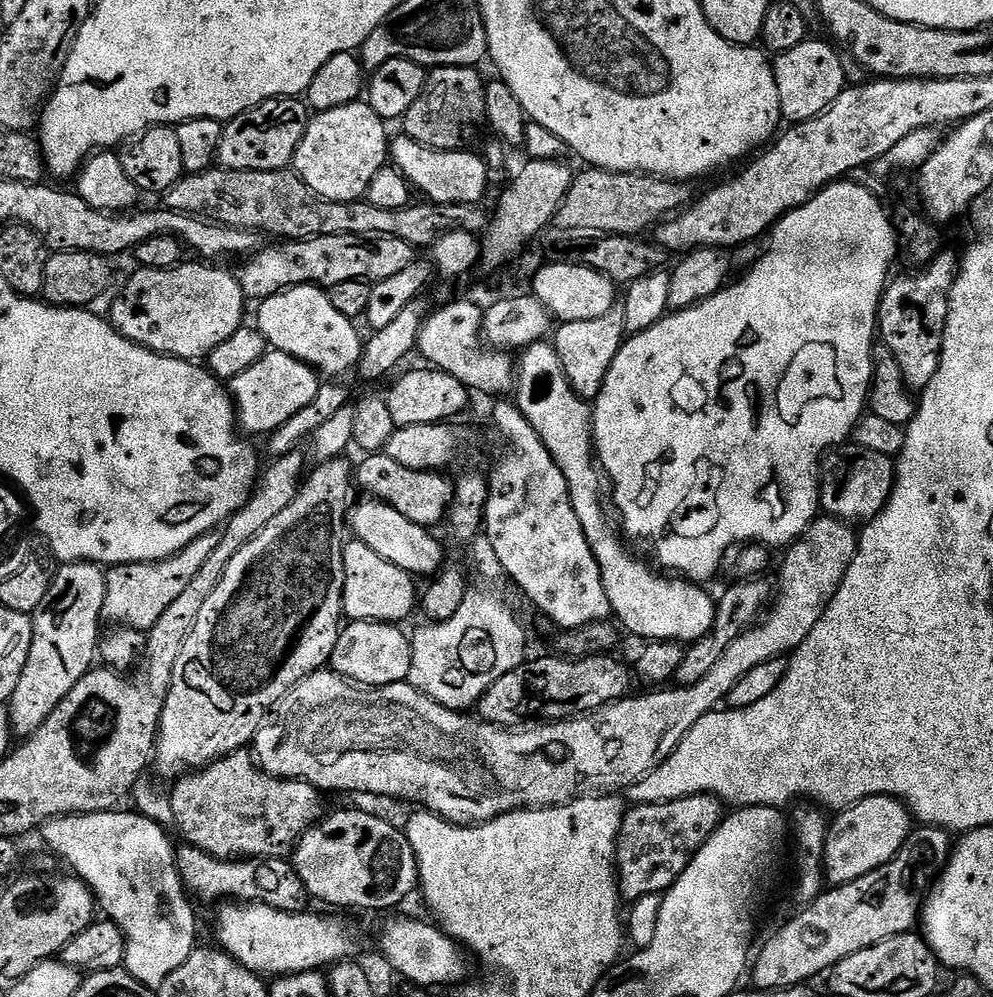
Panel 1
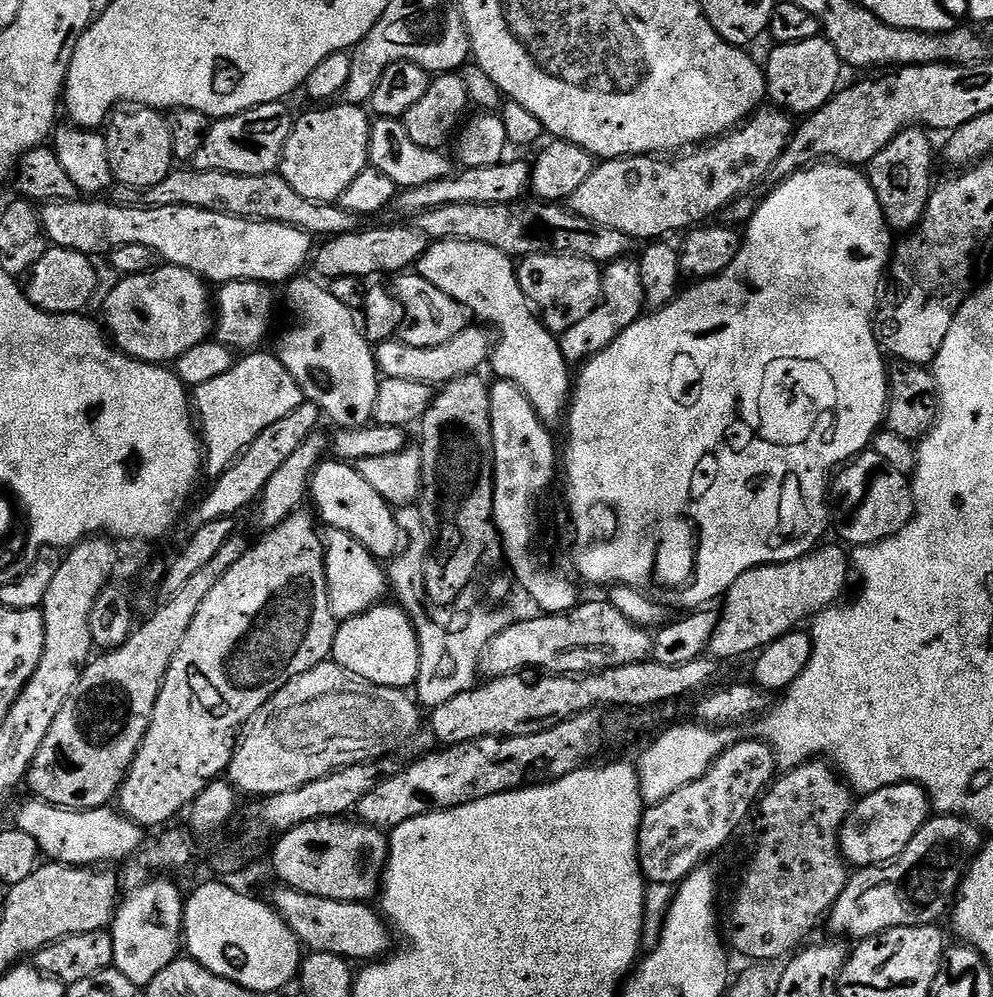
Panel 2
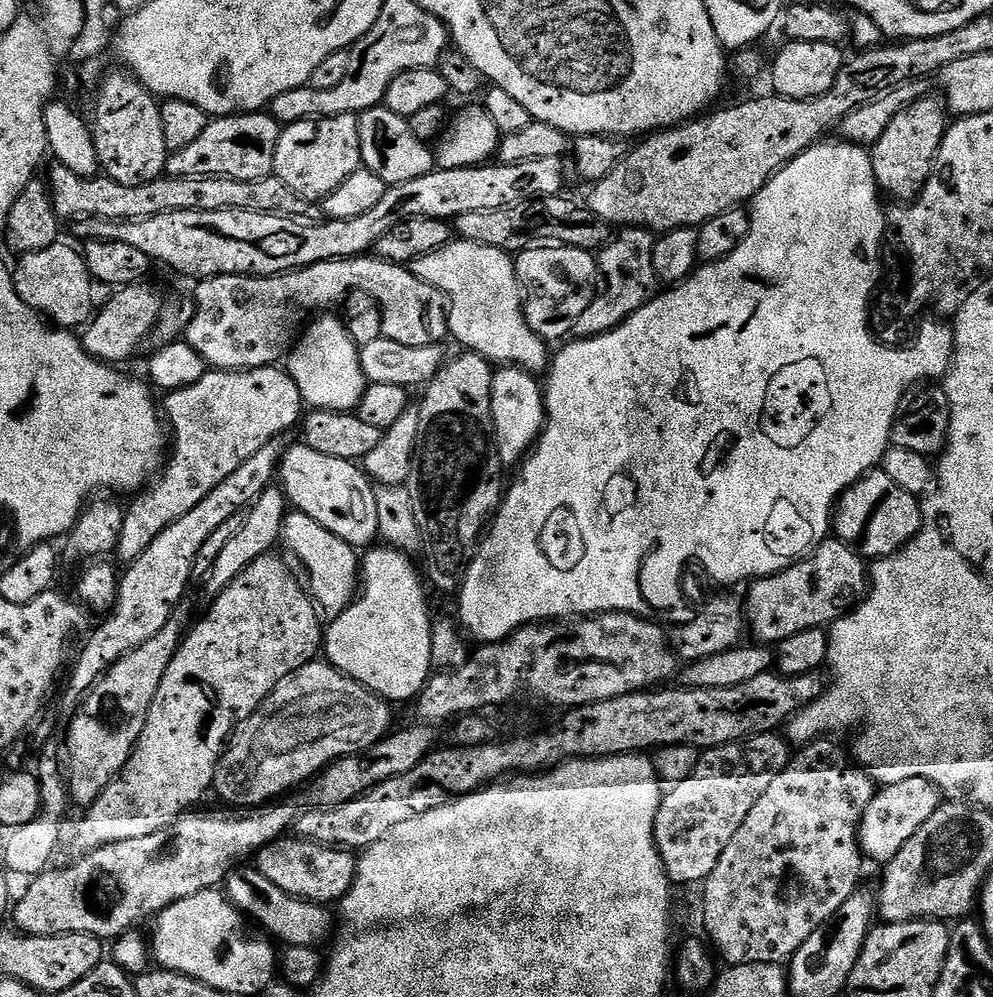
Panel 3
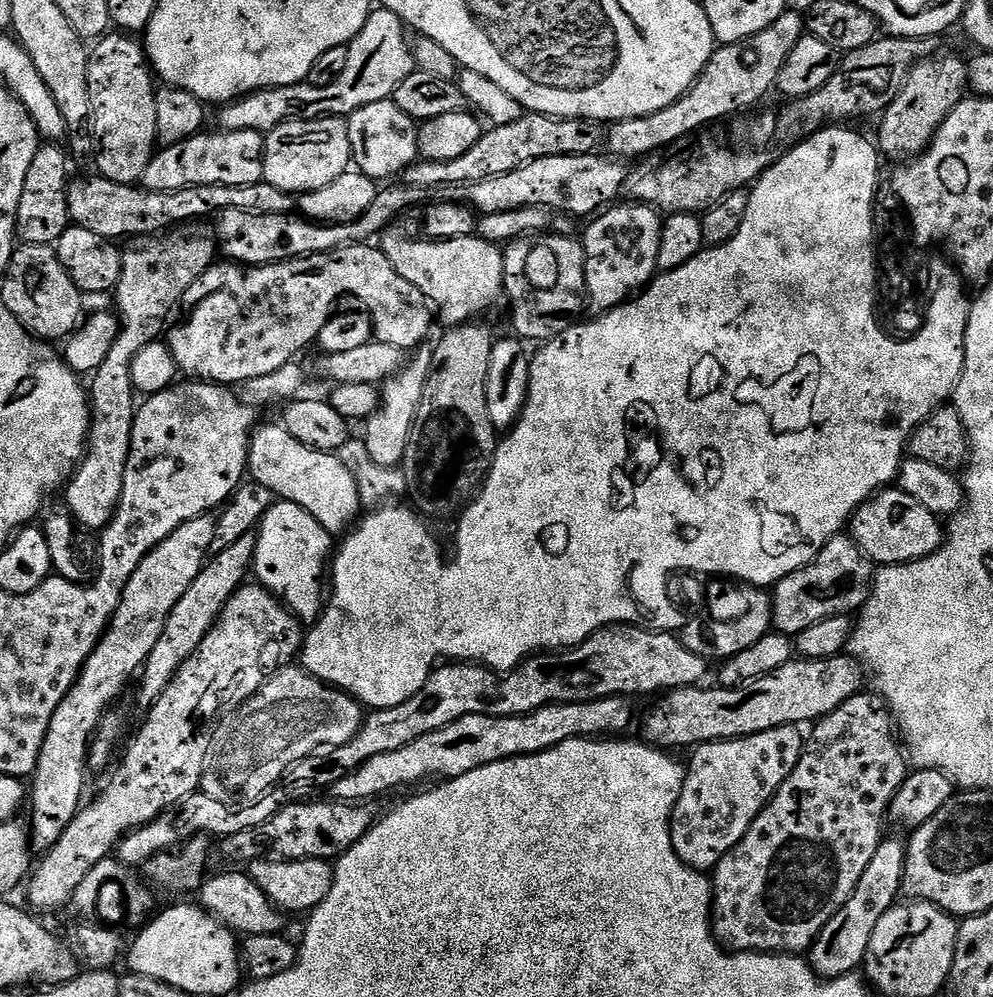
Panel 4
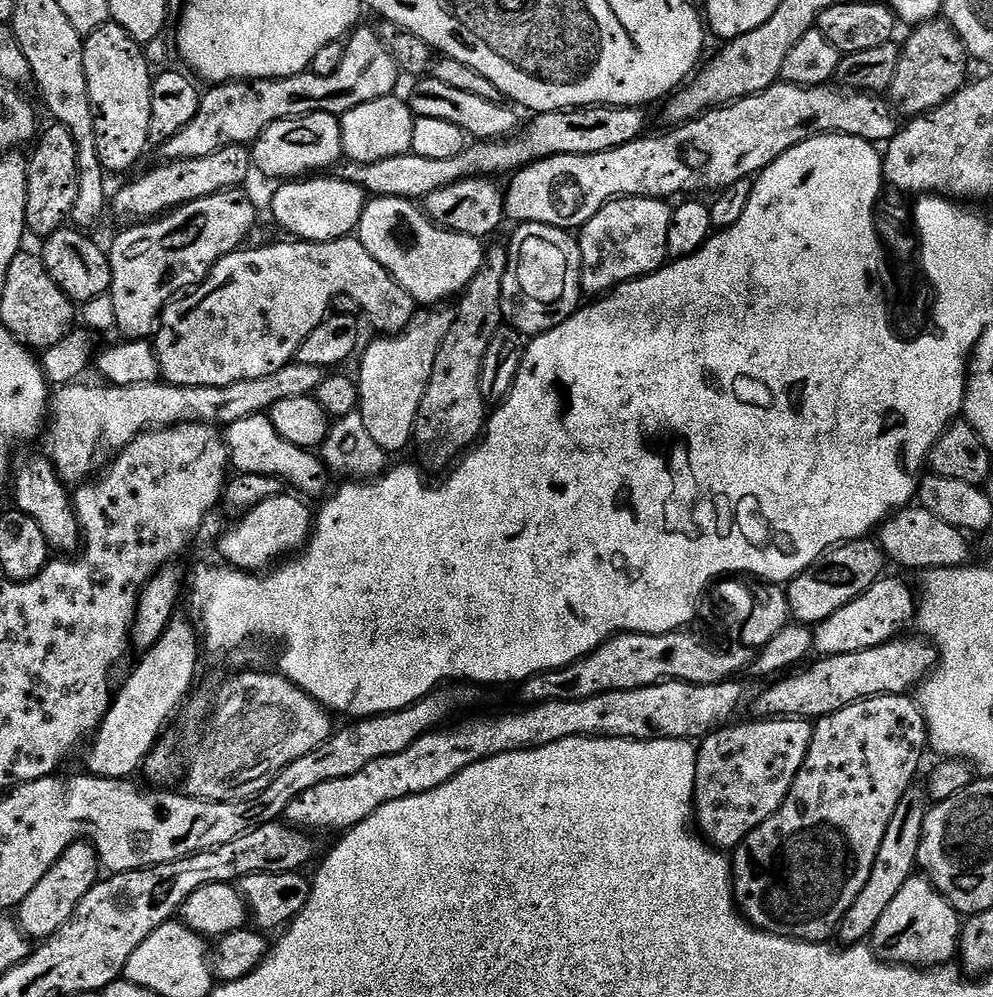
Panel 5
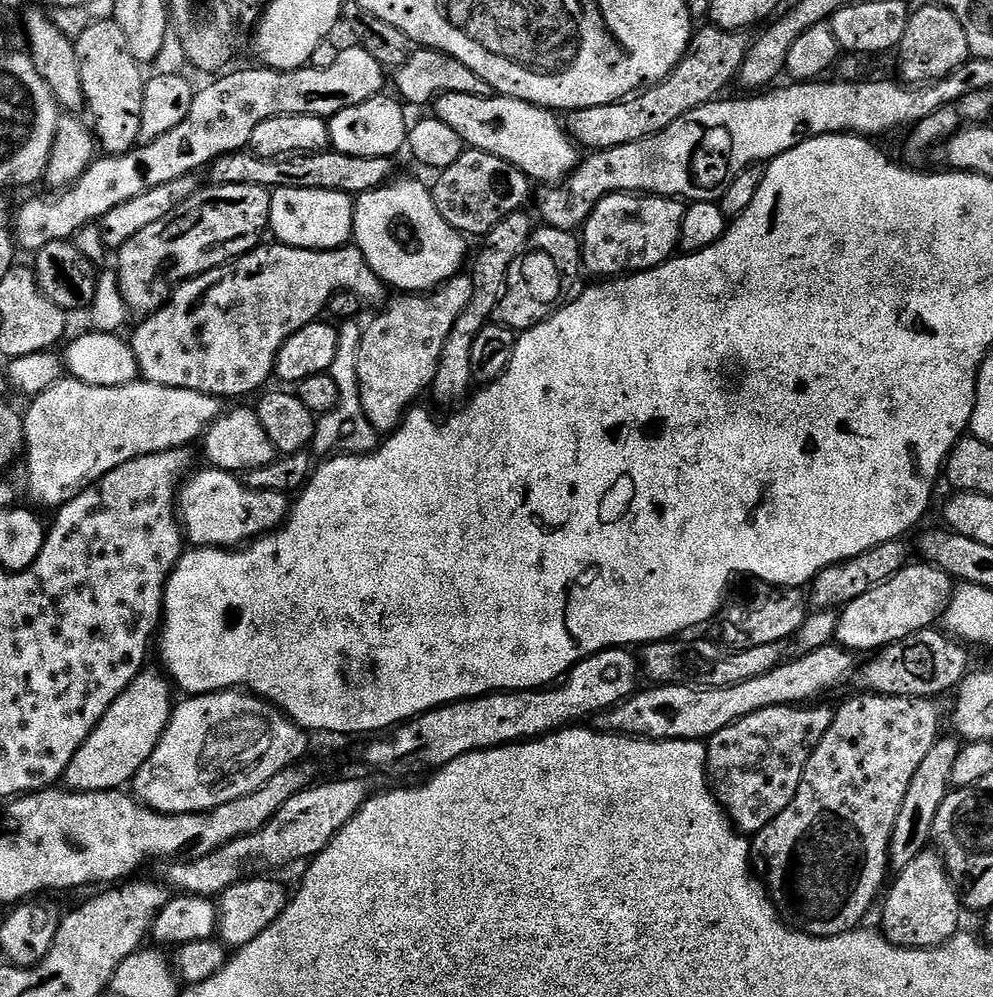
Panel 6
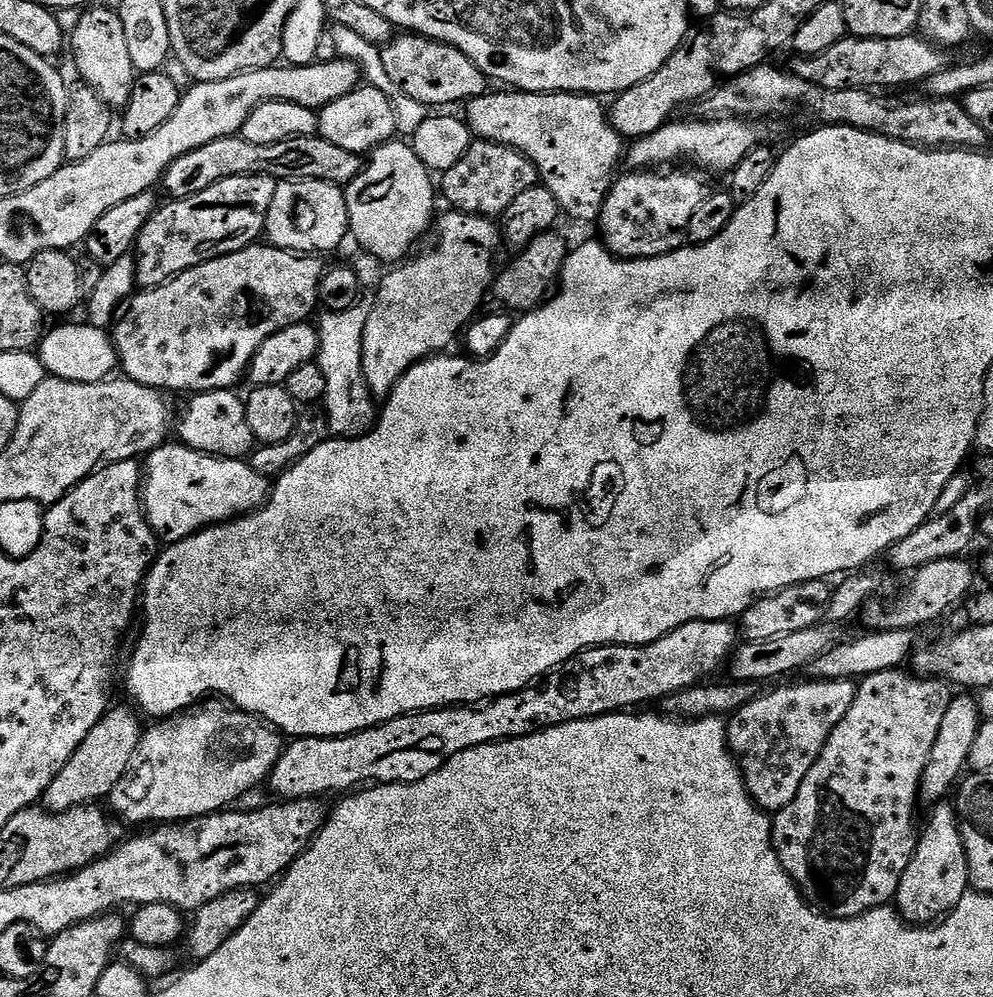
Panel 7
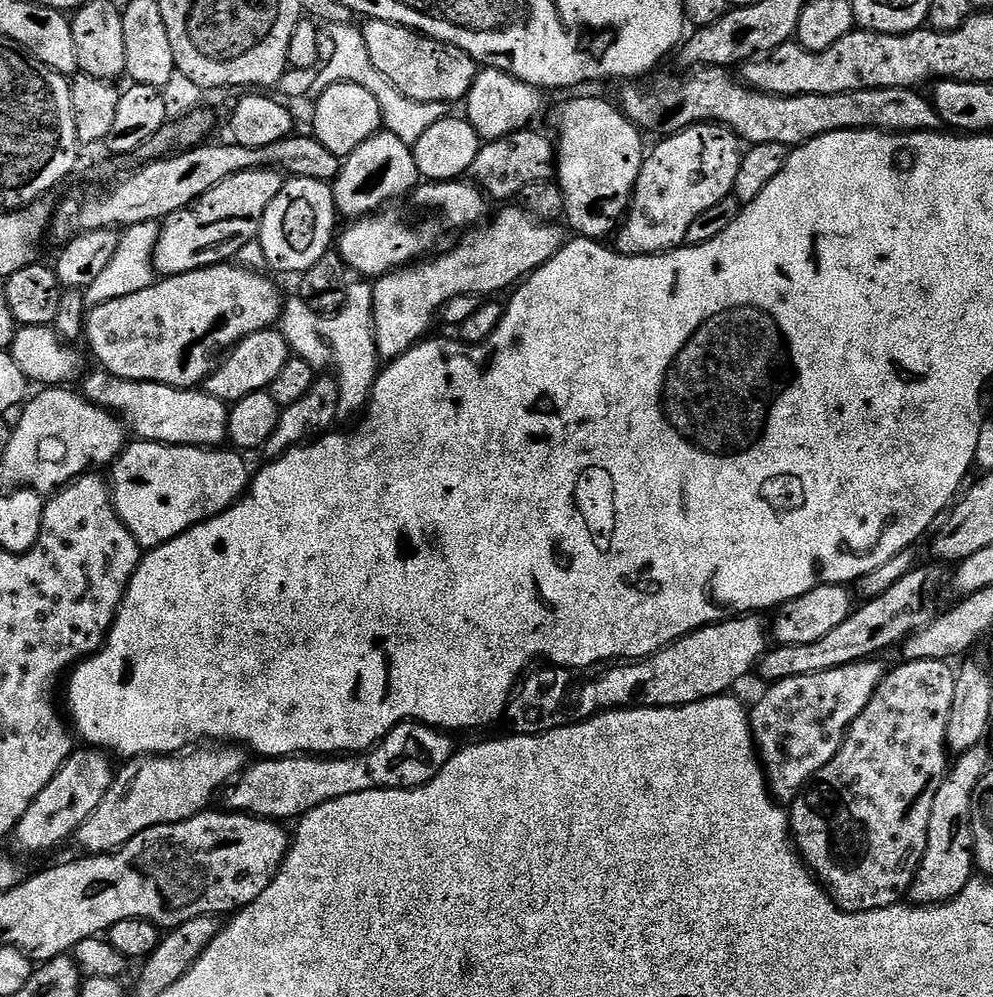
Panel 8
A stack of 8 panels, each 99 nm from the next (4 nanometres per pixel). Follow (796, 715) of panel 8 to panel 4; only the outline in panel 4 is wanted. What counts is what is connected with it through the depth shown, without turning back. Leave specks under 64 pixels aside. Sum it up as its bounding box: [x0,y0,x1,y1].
[670,724,805,874]

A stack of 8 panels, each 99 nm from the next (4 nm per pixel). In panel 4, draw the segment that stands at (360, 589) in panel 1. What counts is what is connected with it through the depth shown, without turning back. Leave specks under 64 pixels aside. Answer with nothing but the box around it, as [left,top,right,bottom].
[252,499,334,625]

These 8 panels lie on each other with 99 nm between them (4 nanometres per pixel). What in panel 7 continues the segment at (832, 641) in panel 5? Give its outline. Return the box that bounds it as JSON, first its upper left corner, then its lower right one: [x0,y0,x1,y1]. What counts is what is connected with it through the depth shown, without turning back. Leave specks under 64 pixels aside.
[862,559,976,632]

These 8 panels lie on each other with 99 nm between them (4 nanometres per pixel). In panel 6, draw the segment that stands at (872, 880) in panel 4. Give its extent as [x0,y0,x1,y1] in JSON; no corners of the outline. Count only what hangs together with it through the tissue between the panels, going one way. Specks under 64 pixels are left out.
[889,735,961,871]

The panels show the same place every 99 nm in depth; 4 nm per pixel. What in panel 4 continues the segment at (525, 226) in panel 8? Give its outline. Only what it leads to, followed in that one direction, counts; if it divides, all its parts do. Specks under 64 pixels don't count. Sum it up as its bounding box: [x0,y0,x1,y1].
[362,347,432,468]

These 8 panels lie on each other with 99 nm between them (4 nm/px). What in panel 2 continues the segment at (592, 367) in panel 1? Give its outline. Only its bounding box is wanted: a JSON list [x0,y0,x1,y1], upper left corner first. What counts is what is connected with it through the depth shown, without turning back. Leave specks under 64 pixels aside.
[559,258,646,366]

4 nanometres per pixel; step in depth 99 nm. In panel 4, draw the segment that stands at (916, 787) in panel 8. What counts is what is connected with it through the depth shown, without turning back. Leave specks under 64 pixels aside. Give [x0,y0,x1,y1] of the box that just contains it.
[710,690,910,954]

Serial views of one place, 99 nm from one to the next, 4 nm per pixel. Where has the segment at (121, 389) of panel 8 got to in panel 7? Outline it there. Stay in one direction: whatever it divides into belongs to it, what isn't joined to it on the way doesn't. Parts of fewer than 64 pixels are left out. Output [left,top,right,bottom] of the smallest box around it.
[178,388,254,460]

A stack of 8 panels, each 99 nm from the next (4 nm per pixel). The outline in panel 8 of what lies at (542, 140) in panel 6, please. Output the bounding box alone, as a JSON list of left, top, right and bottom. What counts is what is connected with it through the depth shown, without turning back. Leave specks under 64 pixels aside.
[554,96,646,241]

